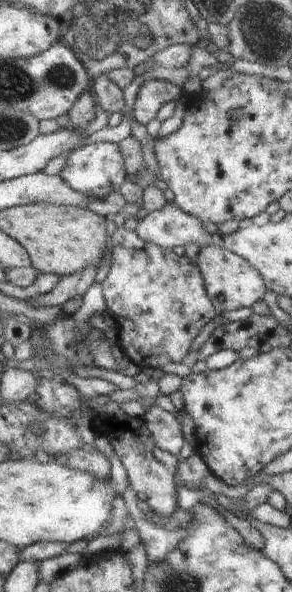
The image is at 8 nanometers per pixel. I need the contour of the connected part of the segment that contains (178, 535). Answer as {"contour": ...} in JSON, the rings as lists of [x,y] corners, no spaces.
{"contour":[[[130,485],[121,494],[121,497],[130,518],[135,524],[134,529],[136,529],[139,538],[144,544],[147,563],[150,563],[150,565],[164,563],[166,557],[184,541],[187,524],[182,529],[170,531],[170,529],[162,529],[162,527],[146,521],[142,510],[136,506],[138,495],[131,489]]]}

